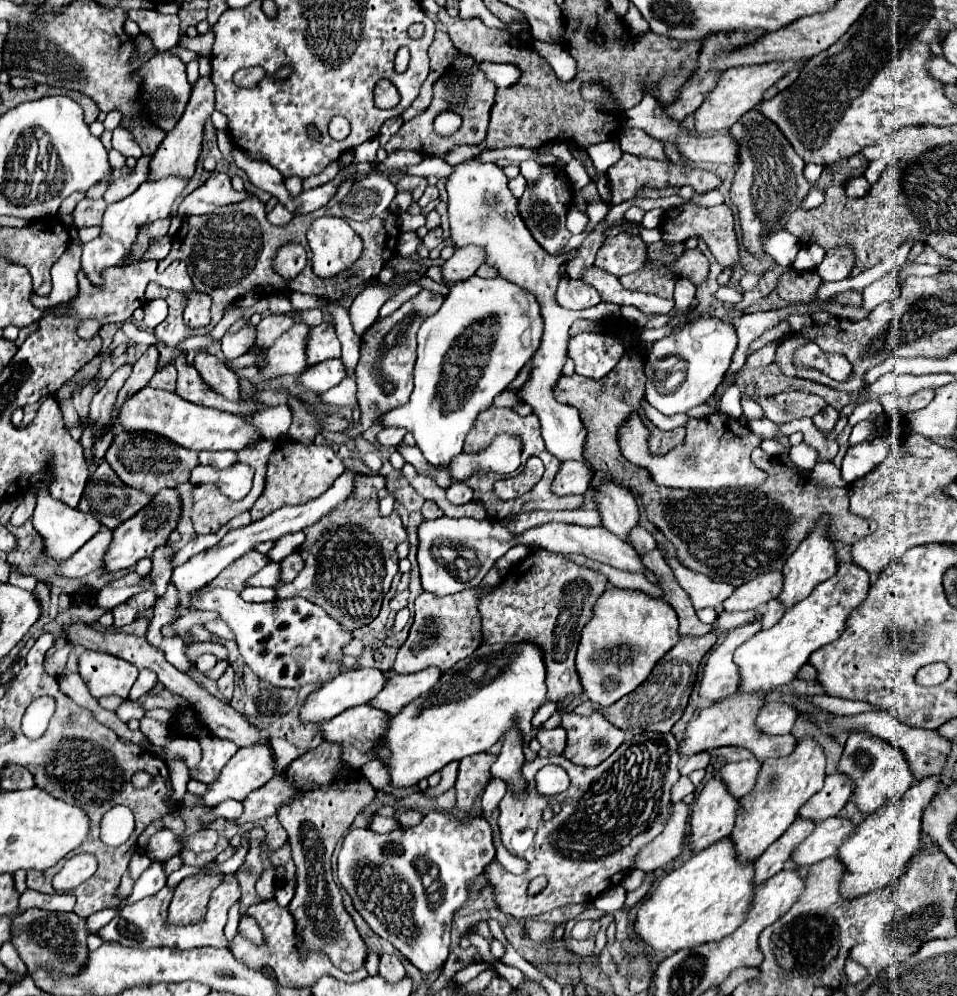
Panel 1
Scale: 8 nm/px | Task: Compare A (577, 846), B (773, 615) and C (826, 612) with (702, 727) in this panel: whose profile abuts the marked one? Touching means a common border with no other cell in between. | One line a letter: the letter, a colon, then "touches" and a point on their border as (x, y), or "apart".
A: touches (678, 753)
B: apart
C: touches (752, 692)

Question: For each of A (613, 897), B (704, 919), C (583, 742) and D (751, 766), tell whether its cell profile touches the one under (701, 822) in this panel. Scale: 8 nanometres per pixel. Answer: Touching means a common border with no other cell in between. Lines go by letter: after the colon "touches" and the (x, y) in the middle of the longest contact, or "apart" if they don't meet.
A: apart
B: touches (712, 844)
C: apart
D: touches (725, 787)

